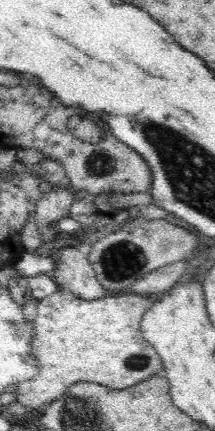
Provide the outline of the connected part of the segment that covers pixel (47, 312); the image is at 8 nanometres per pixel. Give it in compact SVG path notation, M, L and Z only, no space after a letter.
M66 288L38 302L35 336L31 346L40 373L17 386L16 400L26 408L39 409L56 400L76 382L96 382L108 388L128 388L146 378L163 374L157 351L143 338L141 323L156 297L130 292L94 300L82 299Z

